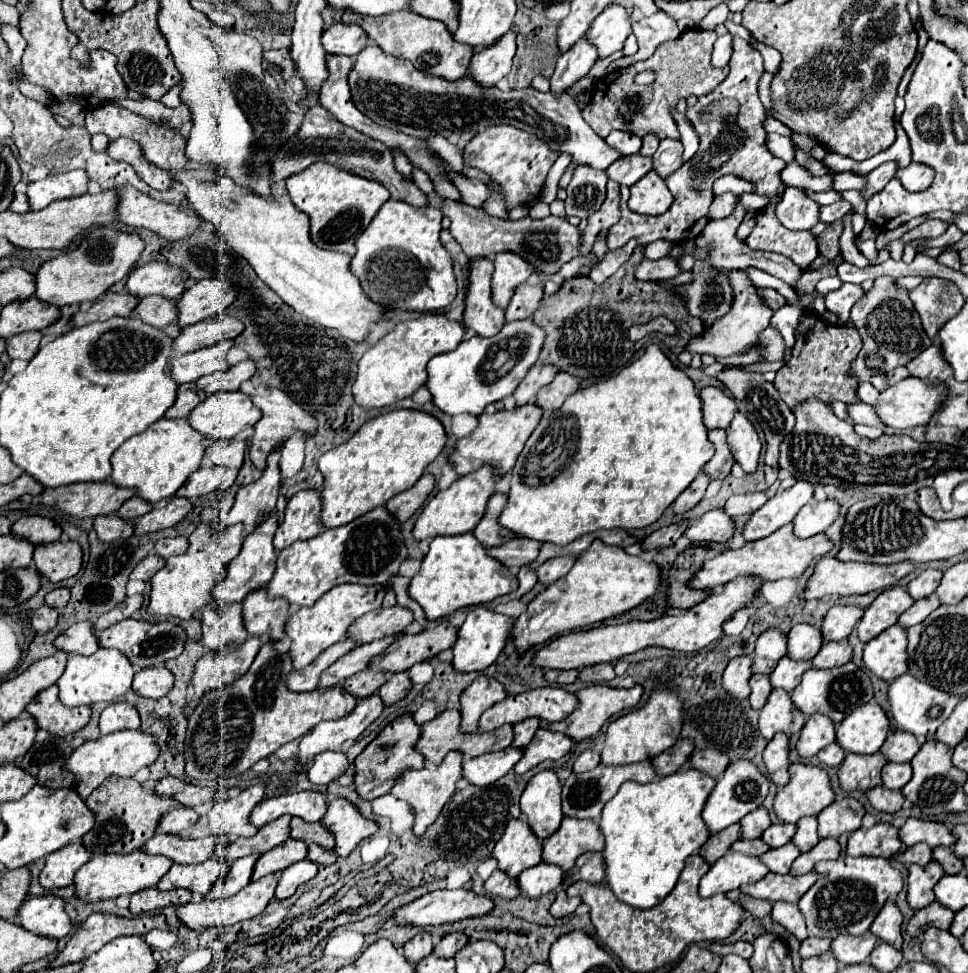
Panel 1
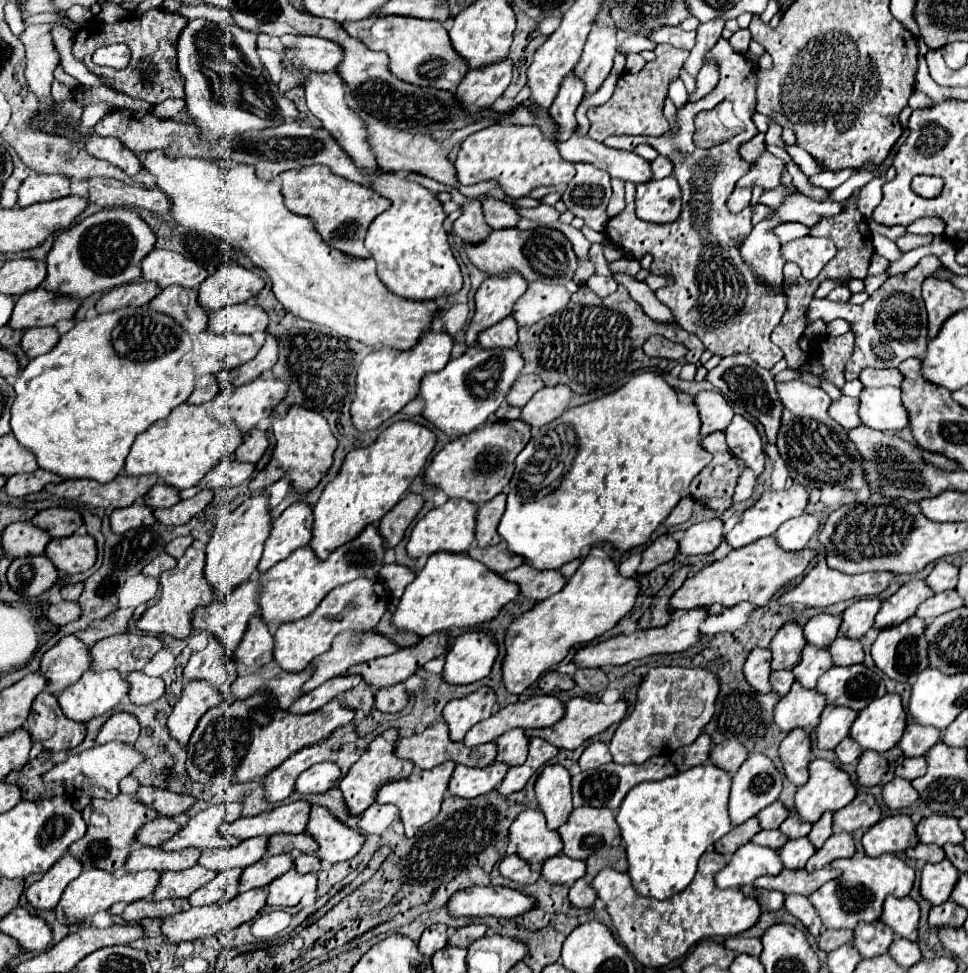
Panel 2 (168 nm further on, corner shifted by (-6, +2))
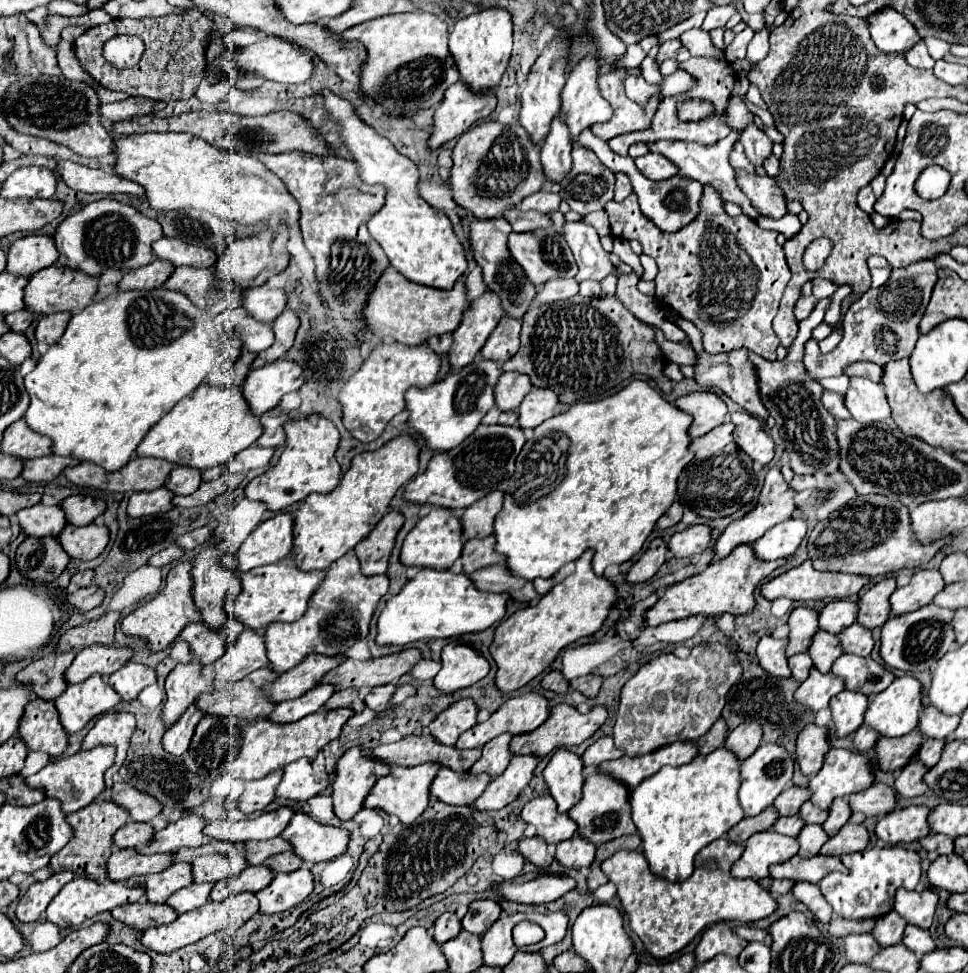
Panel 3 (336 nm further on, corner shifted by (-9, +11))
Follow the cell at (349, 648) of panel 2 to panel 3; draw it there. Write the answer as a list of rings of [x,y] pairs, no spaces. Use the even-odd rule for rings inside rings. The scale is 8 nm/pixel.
[[[324,654],[306,656],[296,668],[292,668],[292,672],[284,672],[274,684],[266,686],[266,692],[276,704],[298,698],[308,690],[316,688],[324,678],[324,674],[336,668],[342,660],[344,656],[324,656]]]

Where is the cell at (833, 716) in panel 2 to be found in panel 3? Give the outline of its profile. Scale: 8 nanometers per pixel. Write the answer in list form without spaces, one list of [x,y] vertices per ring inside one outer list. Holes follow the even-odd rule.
[[[842,690],[840,694],[836,694],[830,700],[836,736],[842,738],[842,736],[856,732],[856,728],[860,728],[860,724],[864,720],[862,716],[864,716],[866,708],[868,708],[868,696],[864,696],[860,692]]]

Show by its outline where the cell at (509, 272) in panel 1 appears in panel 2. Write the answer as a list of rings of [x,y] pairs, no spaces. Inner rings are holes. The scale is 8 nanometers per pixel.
[[[511,273],[507,279],[487,277],[475,293],[475,315],[465,331],[465,345],[473,347],[481,331],[511,315],[515,301],[525,289],[527,281],[517,273]]]

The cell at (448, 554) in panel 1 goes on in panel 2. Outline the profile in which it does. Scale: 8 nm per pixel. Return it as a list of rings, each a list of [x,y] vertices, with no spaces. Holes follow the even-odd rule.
[[[435,553],[433,557],[427,559],[425,567],[415,577],[415,581],[407,585],[391,617],[391,625],[397,631],[409,631],[419,637],[445,633],[453,627],[473,629],[497,617],[497,613],[517,595],[519,595],[519,587],[515,583],[503,581],[501,575],[491,573],[485,565],[471,559],[469,555]]]

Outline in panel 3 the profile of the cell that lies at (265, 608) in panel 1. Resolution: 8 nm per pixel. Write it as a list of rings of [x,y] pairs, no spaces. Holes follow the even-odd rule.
[[[248,628],[226,648],[226,654],[214,662],[214,676],[218,682],[236,682],[264,666],[268,666],[264,634]]]

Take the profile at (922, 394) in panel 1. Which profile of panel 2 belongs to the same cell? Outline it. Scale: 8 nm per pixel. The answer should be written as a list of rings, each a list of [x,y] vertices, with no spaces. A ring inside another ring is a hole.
[[[899,387],[863,389],[859,395],[859,417],[865,427],[877,431],[899,431],[907,427],[909,415],[901,405]]]

